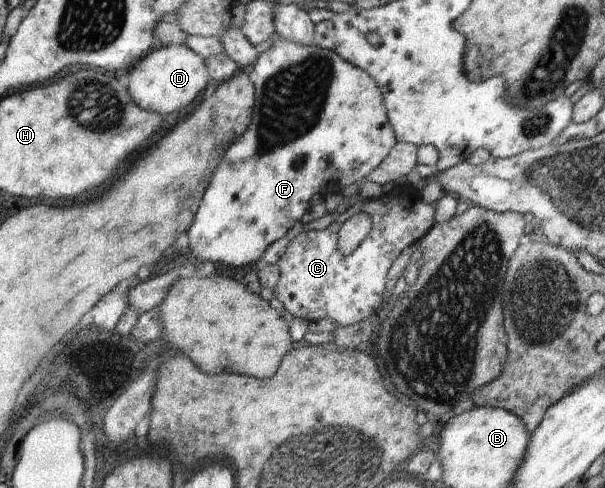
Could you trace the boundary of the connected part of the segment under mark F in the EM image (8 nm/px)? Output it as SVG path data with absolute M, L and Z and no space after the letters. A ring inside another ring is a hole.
M276 36L271 46L259 53L253 71L256 100L251 123L243 135L227 148L187 231L189 250L201 263L209 260L237 269L260 263L272 243L281 239L299 221L308 218L313 195L320 193L327 197L341 193L351 183L359 183L397 143L375 80L335 51L314 43L299 45Z

